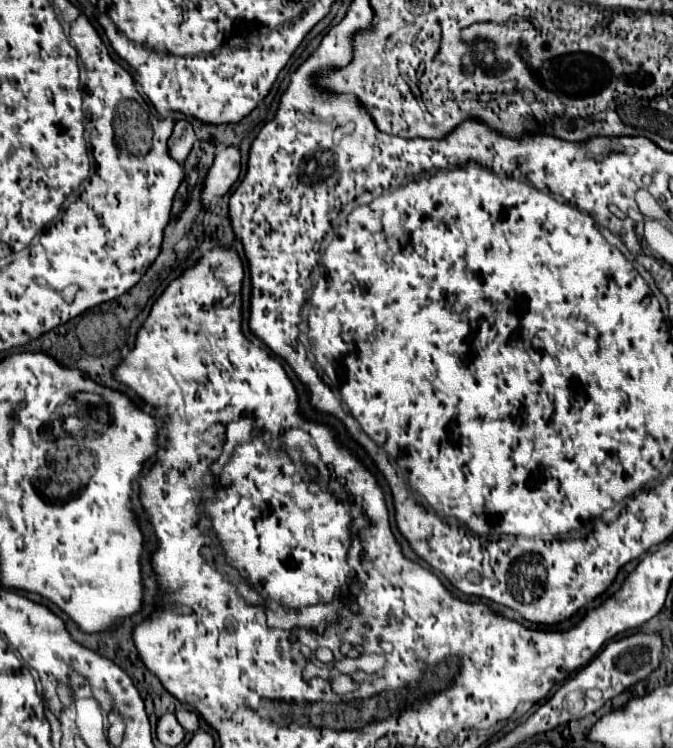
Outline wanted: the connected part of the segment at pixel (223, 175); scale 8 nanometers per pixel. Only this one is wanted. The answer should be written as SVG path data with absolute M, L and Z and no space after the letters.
M226 146L216 152L214 164L208 172L208 178L204 180L204 204L212 206L218 196L226 194L230 186L236 182L240 172L240 148L238 146Z

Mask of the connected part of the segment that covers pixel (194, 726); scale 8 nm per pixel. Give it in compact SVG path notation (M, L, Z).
M180 710L180 712L176 712L176 718L186 732L198 732L200 730L200 718L194 710Z

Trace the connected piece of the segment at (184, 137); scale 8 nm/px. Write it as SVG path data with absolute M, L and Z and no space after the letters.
M178 120L176 126L174 126L174 132L168 140L168 146L170 146L170 154L178 160L178 162L184 162L192 144L196 140L196 134L192 130L192 124L188 120Z

